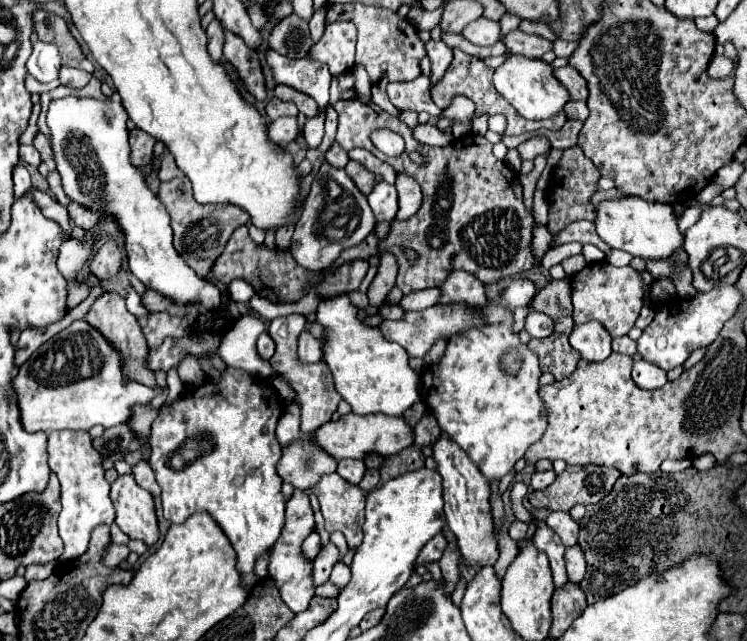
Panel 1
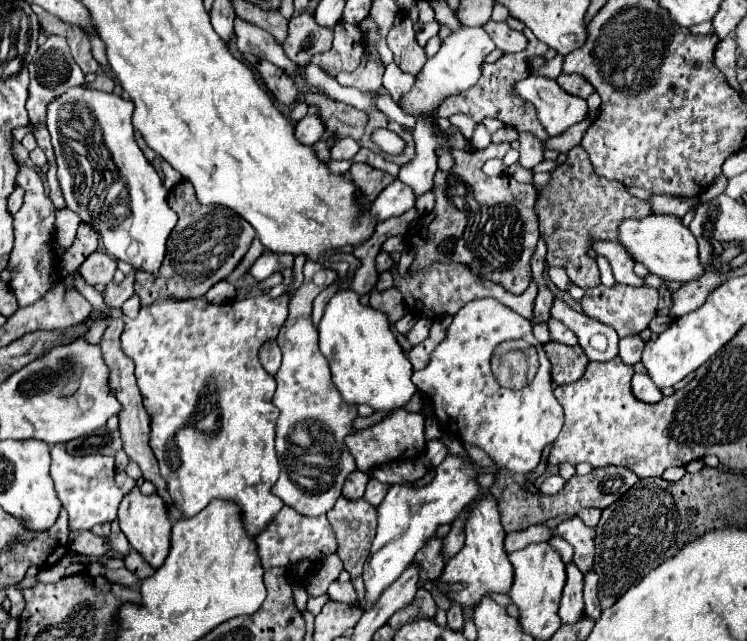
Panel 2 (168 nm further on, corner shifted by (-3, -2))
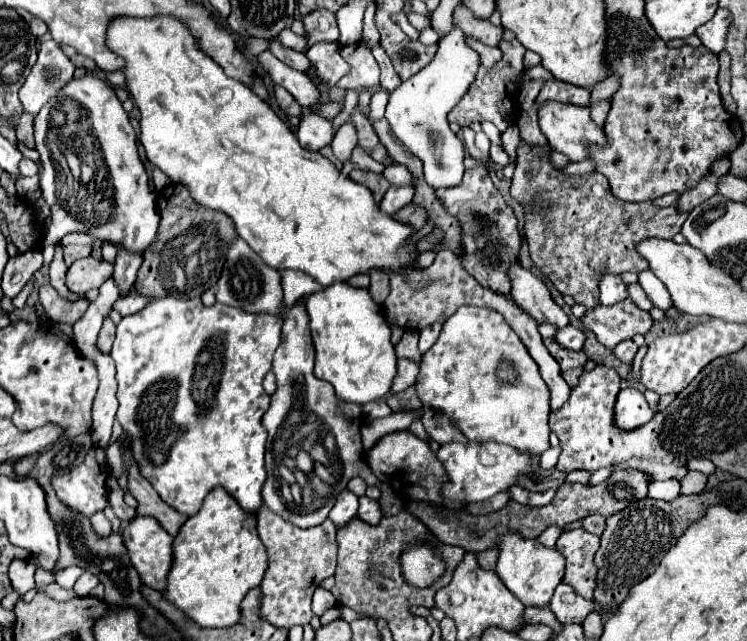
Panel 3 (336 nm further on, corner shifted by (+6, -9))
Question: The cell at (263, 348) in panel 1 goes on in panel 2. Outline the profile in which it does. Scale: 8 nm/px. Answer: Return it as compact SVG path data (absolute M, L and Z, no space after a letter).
M268 340L266 344L262 344L260 352L258 352L258 358L260 358L260 364L266 368L266 372L274 374L278 368L280 368L280 346L276 344L276 340Z

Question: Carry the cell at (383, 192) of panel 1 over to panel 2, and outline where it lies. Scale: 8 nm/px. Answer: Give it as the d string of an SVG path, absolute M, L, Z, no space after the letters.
M396 178L370 204L370 216L374 216L378 220L376 224L380 224L380 222L384 222L388 218L402 216L406 210L414 208L414 204L416 204L416 198L414 198L412 190Z

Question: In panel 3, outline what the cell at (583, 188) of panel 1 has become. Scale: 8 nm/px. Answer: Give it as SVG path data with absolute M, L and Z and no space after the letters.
M525 141L519 143L517 147L517 163L515 163L515 177L511 185L511 195L517 201L531 199L531 195L541 195L541 199L549 201L551 207L545 215L533 215L531 211L525 213L525 231L527 231L527 241L529 241L529 251L531 259L537 265L541 273L545 273L557 291L561 295L571 295L577 303L585 305L587 309L593 309L599 305L599 281L603 275L619 275L625 271L631 273L641 273L649 269L649 263L637 253L637 243L643 239L673 239L679 231L681 225L687 219L687 211L677 211L675 205L671 207L657 207L651 201L643 203L627 203L617 199L611 189L609 181L601 173L591 173L591 175L565 175L561 169L553 167L549 155L551 147L531 147Z

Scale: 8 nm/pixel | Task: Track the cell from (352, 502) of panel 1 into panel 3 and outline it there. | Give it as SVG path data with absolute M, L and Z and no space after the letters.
M403 509L397 515L383 517L377 527L369 527L367 523L361 523L361 519L353 519L347 527L337 531L337 543L339 543L339 559L337 559L337 571L335 571L335 587L331 593L335 595L339 605L351 607L353 611L367 613L373 619L393 619L409 615L407 607L411 605L423 605L431 609L433 597L437 593L437 587L447 585L453 577L453 571L463 561L465 551L461 547L453 545L439 545L443 559L447 563L445 575L429 589L415 589L401 579L401 567L399 567L399 553L403 547L407 547L413 541L435 541L433 533L407 509Z

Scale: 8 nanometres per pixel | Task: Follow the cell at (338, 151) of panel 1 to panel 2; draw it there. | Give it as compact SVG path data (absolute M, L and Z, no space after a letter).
M340 138L340 140L334 142L334 146L332 146L330 152L332 152L334 160L352 160L358 150L360 150L360 146L358 146L356 140L352 140L352 138Z

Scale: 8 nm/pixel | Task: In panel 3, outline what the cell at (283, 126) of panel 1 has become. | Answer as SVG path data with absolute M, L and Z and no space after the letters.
M317 113L305 115L299 123L299 131L297 131L297 139L299 143L309 149L309 151L319 151L327 145L331 145L333 137L335 137L335 127L331 125L329 119L323 119Z

